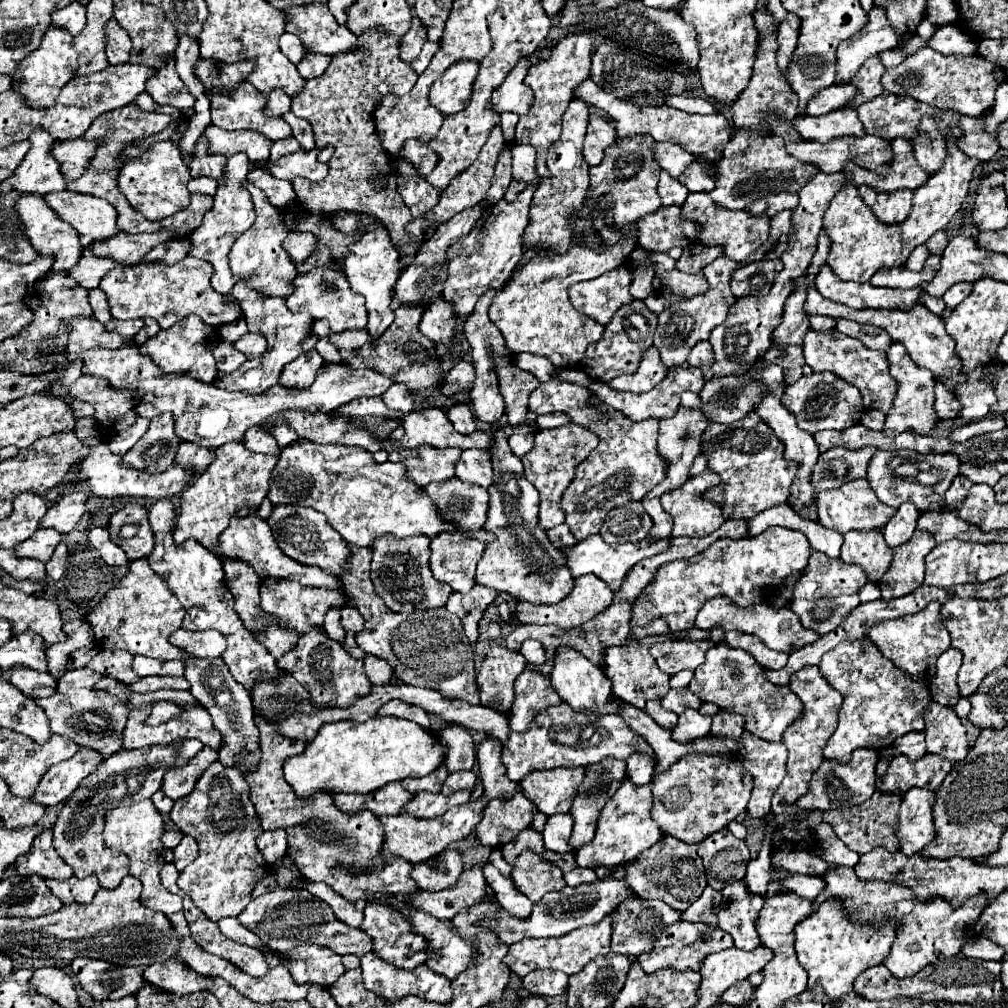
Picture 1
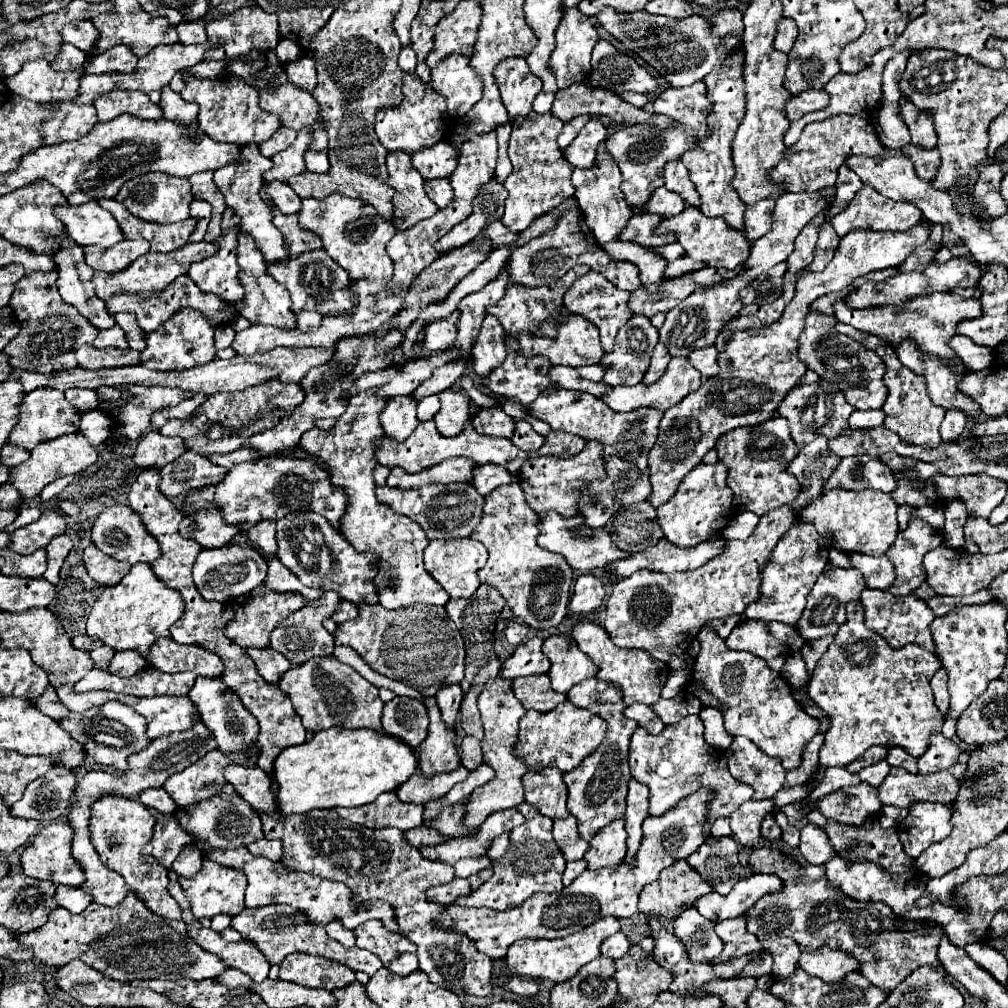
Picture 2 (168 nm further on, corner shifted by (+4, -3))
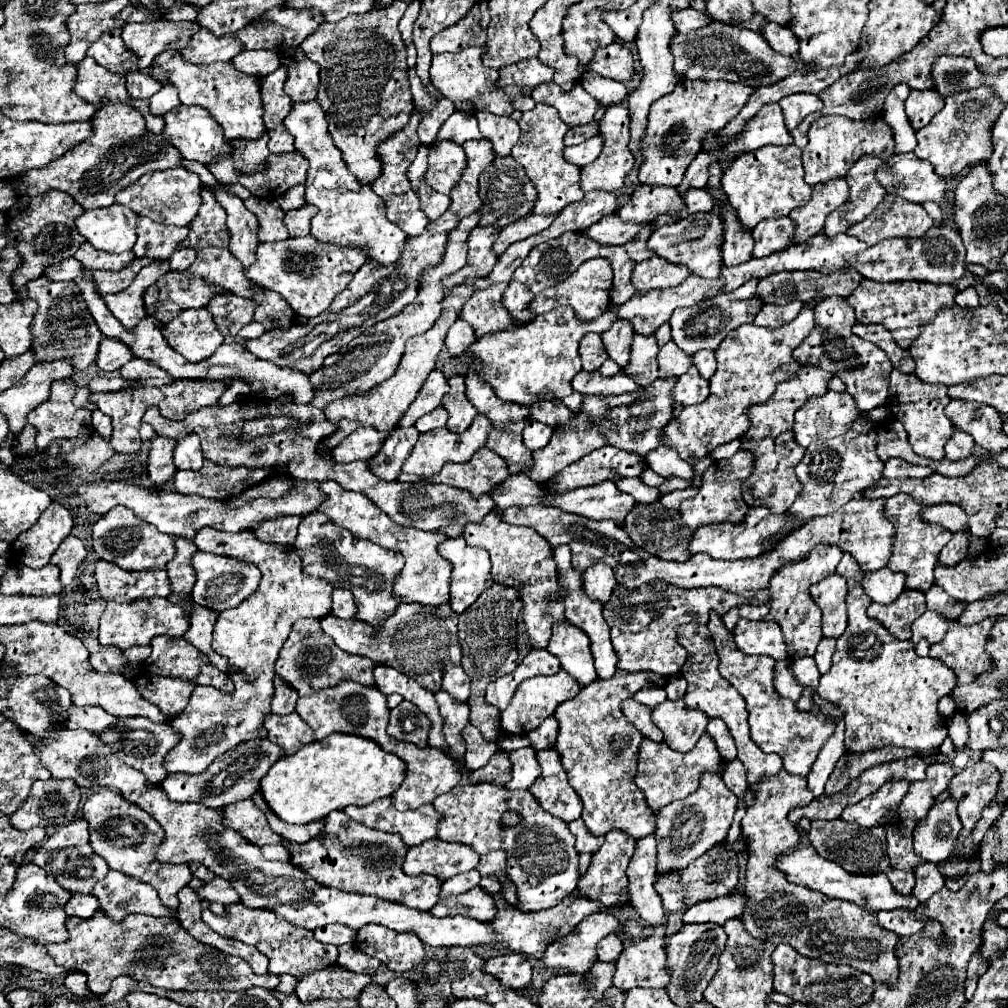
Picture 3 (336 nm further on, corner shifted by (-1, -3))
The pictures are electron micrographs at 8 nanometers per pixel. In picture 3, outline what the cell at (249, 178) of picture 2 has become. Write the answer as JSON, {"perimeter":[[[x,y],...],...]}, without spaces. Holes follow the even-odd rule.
{"perimeter":[[[261,136],[259,140],[231,140],[233,154],[235,154],[235,166],[241,172],[259,172],[271,154],[267,148],[269,136]]]}

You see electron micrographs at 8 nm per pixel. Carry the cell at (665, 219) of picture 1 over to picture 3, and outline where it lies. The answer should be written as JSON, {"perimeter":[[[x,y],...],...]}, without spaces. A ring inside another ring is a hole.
{"perimeter":[[[617,214],[603,216],[603,220],[595,222],[585,234],[599,244],[627,244],[641,230],[641,224],[627,224]]]}

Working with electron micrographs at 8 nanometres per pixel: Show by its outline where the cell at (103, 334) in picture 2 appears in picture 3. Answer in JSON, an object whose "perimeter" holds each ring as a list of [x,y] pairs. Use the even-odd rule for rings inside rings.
{"perimeter":[[[109,338],[101,340],[99,354],[97,354],[99,370],[113,372],[113,370],[119,370],[123,364],[127,364],[129,360],[131,360],[131,350],[125,344]]]}

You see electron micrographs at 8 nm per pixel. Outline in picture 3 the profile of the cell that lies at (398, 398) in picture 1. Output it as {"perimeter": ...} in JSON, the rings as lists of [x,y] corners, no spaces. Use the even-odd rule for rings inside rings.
{"perimeter":[[[415,426],[395,428],[387,438],[387,442],[383,444],[383,448],[379,450],[379,454],[369,462],[371,472],[377,478],[387,482],[397,480],[397,476],[401,474],[401,466],[411,454],[411,448],[415,446],[417,438],[419,438],[419,432]]]}

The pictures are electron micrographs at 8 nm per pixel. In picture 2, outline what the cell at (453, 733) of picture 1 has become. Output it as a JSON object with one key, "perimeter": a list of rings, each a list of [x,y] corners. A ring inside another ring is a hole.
{"perimeter":[[[458,684],[444,686],[436,694],[436,702],[438,702],[438,708],[442,712],[442,720],[446,722],[446,726],[450,730],[456,728],[456,718],[458,718],[458,710],[460,710],[462,698],[464,698],[464,694],[462,694],[462,688]]]}

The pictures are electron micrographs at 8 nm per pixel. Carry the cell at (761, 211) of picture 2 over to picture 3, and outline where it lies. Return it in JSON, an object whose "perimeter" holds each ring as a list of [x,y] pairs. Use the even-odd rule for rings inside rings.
{"perimeter":[[[767,218],[761,220],[751,232],[755,240],[753,256],[763,258],[773,252],[781,252],[793,244],[795,224],[789,218]]]}

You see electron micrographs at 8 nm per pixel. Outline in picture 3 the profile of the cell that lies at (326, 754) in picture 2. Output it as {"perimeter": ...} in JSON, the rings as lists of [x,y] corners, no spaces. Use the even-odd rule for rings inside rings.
{"perimeter":[[[331,734],[321,742],[305,744],[291,756],[279,758],[263,776],[259,790],[263,794],[265,804],[271,808],[271,812],[275,812],[275,816],[285,820],[287,824],[309,824],[315,820],[323,820],[329,812],[343,810],[349,804],[365,806],[379,798],[387,798],[401,786],[403,778],[405,778],[405,764],[395,754],[383,752],[375,742],[363,736]]]}

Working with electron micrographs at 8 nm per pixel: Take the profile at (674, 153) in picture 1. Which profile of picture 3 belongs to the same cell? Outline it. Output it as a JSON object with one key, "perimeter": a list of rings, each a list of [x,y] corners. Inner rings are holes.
{"perimeter":[[[691,188],[685,194],[685,204],[687,204],[687,212],[689,214],[711,212],[713,210],[713,198],[711,198],[711,194],[707,194],[705,190],[697,190],[697,188]]]}

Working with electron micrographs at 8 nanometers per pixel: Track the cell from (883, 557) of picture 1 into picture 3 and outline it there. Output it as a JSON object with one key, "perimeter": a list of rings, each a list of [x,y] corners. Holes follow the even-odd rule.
{"perimeter":[[[881,568],[879,572],[865,574],[863,588],[873,602],[891,604],[905,590],[905,576],[903,572],[891,572],[889,568]]]}

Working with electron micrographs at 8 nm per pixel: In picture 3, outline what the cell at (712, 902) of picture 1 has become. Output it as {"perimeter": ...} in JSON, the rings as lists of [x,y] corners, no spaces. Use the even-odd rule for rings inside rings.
{"perimeter":[[[687,924],[677,934],[667,936],[667,968],[671,968],[671,984],[667,984],[667,994],[677,1006],[691,1006],[703,1000],[703,990],[719,970],[719,956],[725,942],[727,934],[717,924]]]}

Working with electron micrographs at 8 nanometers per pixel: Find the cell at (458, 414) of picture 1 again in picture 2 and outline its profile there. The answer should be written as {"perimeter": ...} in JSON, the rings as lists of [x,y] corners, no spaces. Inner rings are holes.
{"perimeter":[[[454,390],[440,394],[442,408],[434,416],[434,422],[442,436],[458,436],[466,424],[470,424],[470,400]]]}

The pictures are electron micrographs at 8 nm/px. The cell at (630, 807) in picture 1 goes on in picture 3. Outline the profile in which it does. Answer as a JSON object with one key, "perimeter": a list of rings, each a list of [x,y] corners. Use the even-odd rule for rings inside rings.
{"perimeter":[[[619,830],[609,832],[605,836],[605,844],[601,846],[601,850],[597,854],[593,854],[587,874],[583,874],[579,880],[579,896],[599,900],[605,908],[623,906],[625,904],[623,894],[627,892],[627,884],[629,884],[625,872],[627,872],[627,864],[631,862],[633,850],[635,850],[635,840],[631,840],[627,834],[623,834]]]}

